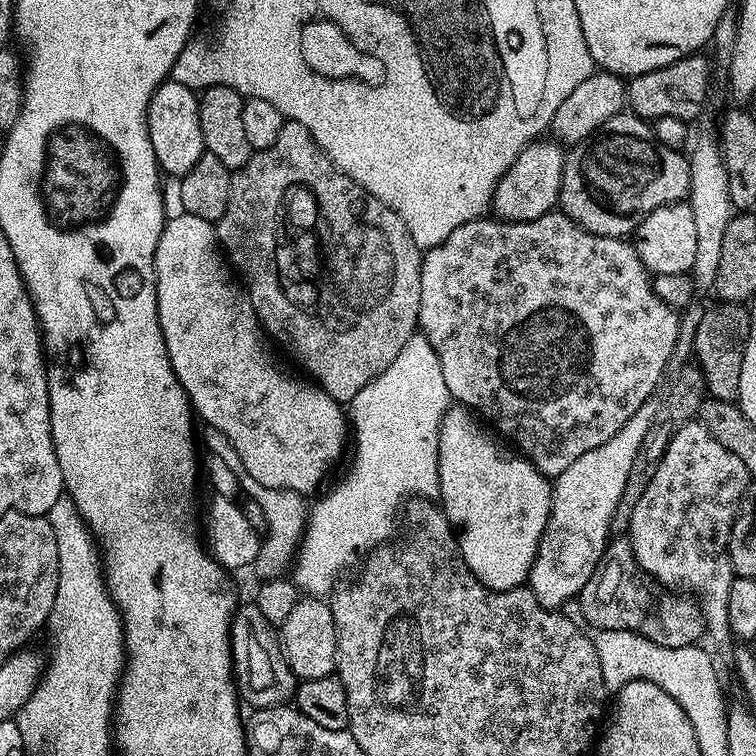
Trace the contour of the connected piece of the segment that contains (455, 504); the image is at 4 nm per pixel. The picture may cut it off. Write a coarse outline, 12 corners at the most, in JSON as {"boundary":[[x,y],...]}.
{"boundary":[[463,406],[438,500],[487,588],[528,579],[552,484]]}

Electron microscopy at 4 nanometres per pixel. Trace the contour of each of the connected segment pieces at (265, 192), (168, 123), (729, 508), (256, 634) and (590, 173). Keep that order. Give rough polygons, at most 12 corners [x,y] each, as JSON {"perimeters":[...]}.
{"perimeters":[[[302,122],[216,239],[260,327],[350,402],[417,335],[422,250]],[[185,81],[156,87],[148,133],[161,173],[204,156],[200,101]],[[704,424],[674,434],[626,539],[734,638],[728,543],[748,471]],[[254,602],[232,617],[241,701],[284,706],[298,681]],[[625,110],[567,153],[565,216],[628,238],[688,199],[683,151]]]}

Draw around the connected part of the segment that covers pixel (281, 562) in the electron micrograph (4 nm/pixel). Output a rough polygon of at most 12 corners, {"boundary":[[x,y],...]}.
{"boundary":[[220,430],[205,449],[220,455],[241,493],[263,509],[268,530],[252,567],[261,581],[283,575],[307,524],[305,497],[257,482]]}

